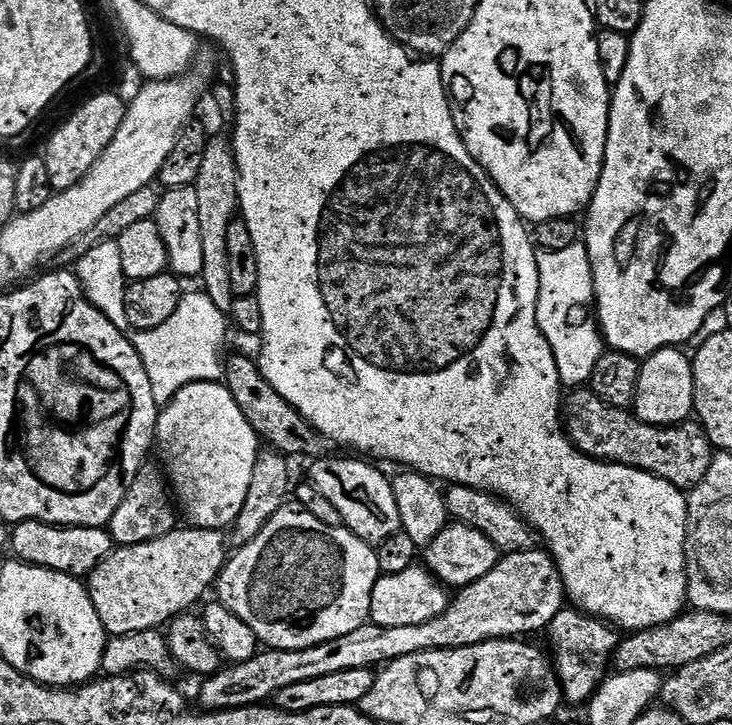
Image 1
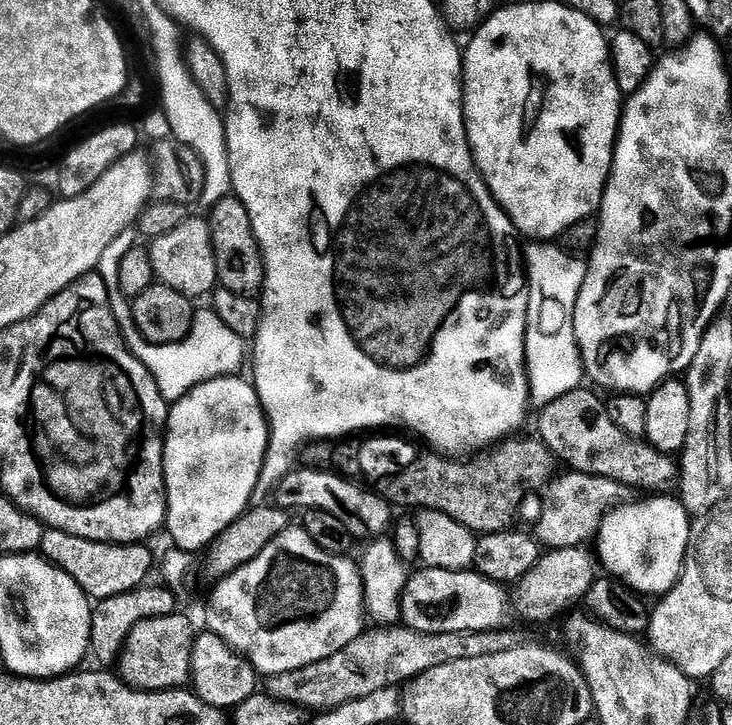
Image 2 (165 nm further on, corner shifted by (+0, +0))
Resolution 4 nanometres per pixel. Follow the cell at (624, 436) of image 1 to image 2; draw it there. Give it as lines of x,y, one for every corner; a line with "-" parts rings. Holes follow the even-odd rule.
587,387
575,388
570,394
562,394
554,402
543,405
540,411
540,433
539,439
552,451
553,456
561,465
567,466
571,471
590,474
591,476
601,476
607,480
613,480
615,484
628,488
641,488
644,494
668,494
677,487
680,470
678,460
675,455
659,452
647,439
626,434
610,418
608,409
603,399
599,400
595,396
595,391
587,392

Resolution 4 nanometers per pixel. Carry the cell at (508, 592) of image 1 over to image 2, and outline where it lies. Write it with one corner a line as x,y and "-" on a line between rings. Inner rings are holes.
583,547
557,548
545,551
538,563
518,581
520,612
526,619
552,620
555,616
562,615
561,617
563,617
565,613
572,610
567,610
567,608
572,608
575,604
579,605
583,601
598,576
593,569
593,557
589,556
584,560
588,552
586,551
583,556
580,556
583,551

